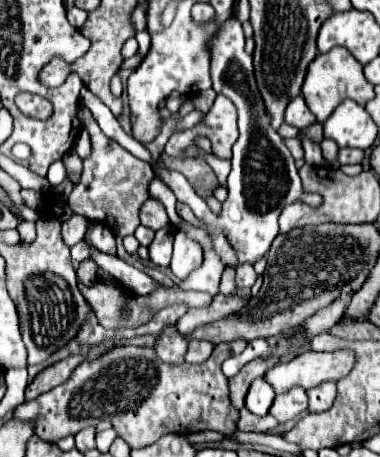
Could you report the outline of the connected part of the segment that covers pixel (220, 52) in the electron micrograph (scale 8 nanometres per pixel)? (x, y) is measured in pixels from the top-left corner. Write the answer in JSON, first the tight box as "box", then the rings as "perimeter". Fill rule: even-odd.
{"box":[80,16,320,268],"perimeter":[[[232,16],[226,24],[220,24],[218,32],[208,42],[210,52],[210,74],[212,74],[212,88],[216,94],[224,94],[230,98],[238,108],[238,126],[240,126],[240,138],[234,144],[234,156],[232,156],[232,170],[228,176],[228,200],[222,204],[222,214],[216,216],[210,212],[208,206],[204,206],[204,200],[192,190],[188,180],[174,170],[162,168],[158,162],[154,162],[152,154],[138,144],[134,138],[130,138],[114,118],[114,114],[100,102],[96,96],[84,86],[80,92],[80,102],[86,104],[86,108],[92,112],[94,120],[102,128],[102,132],[116,140],[120,146],[130,150],[136,158],[150,162],[156,166],[156,176],[176,194],[178,202],[184,202],[190,206],[190,210],[206,222],[208,236],[214,242],[214,250],[222,256],[224,266],[236,268],[238,264],[250,262],[254,264],[258,258],[266,256],[272,240],[278,236],[278,216],[282,208],[290,202],[304,200],[312,204],[320,204],[320,196],[306,194],[300,184],[298,170],[294,166],[294,158],[290,150],[286,148],[284,140],[278,136],[278,132],[270,126],[270,116],[266,114],[262,96],[256,88],[254,80],[254,68],[252,68],[252,56],[244,50],[244,30],[242,24]]]}

